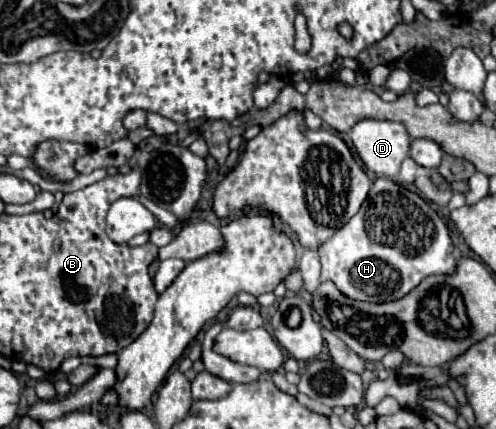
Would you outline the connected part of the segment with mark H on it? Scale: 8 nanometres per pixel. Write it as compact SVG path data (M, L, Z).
M378 177L360 211L320 249L322 277L354 301L386 303L408 295L428 275L450 275L458 261L446 223L416 193Z

